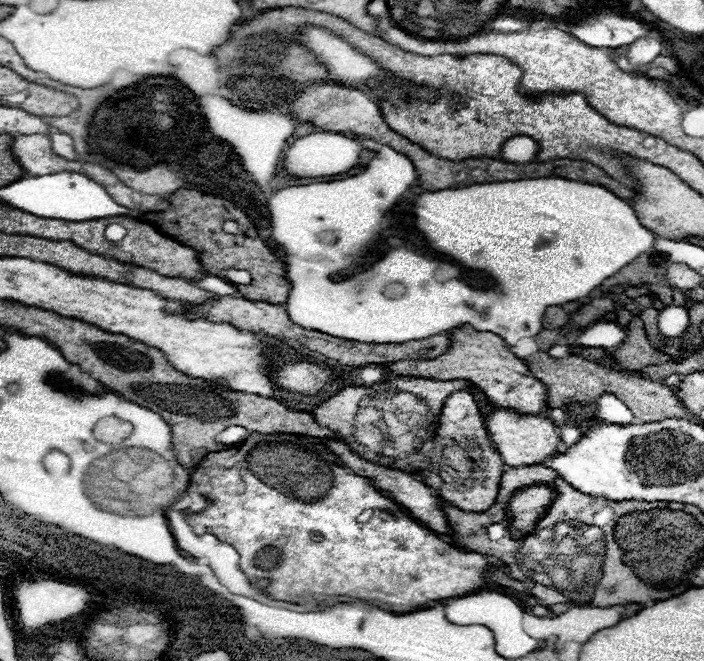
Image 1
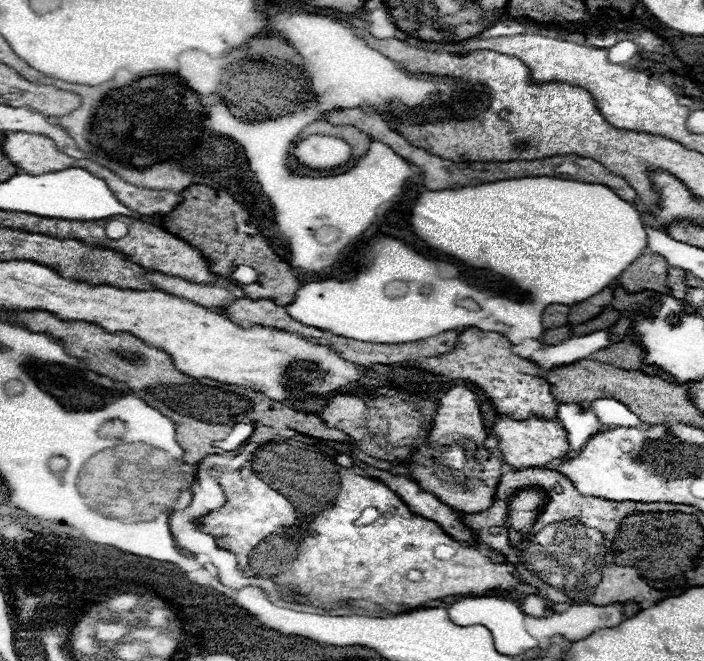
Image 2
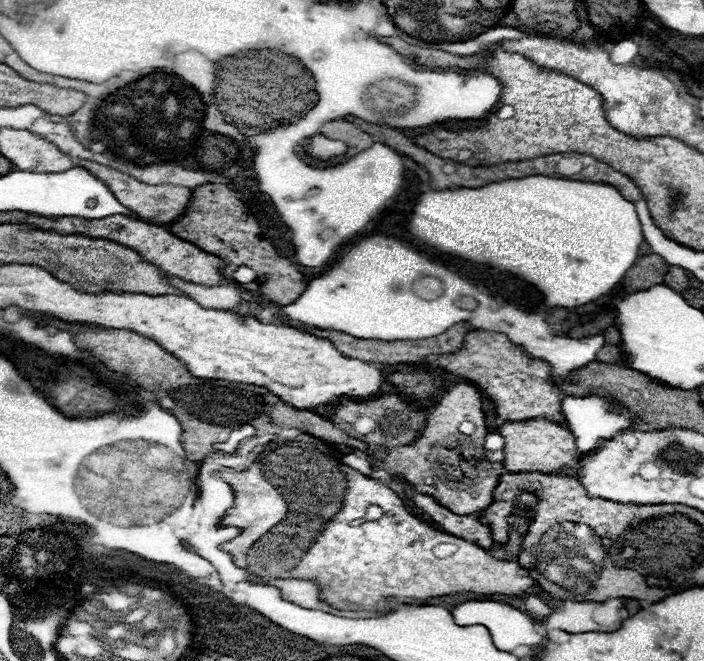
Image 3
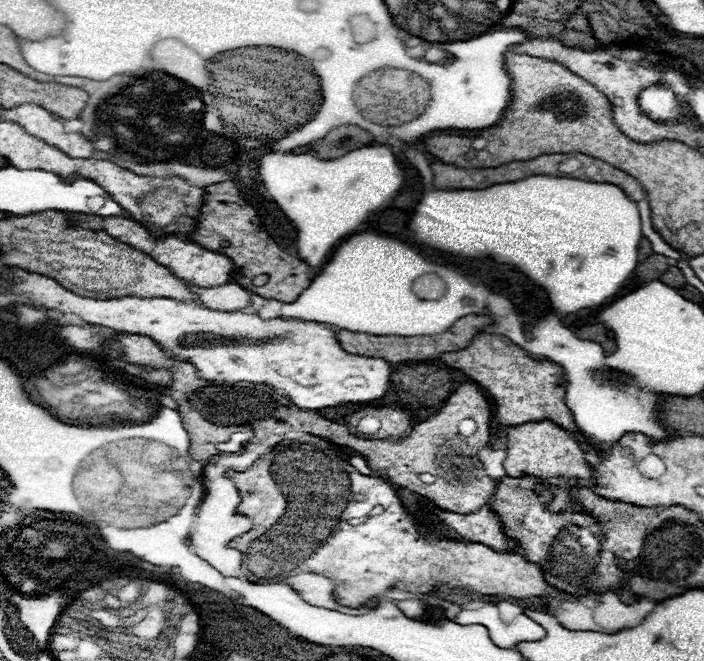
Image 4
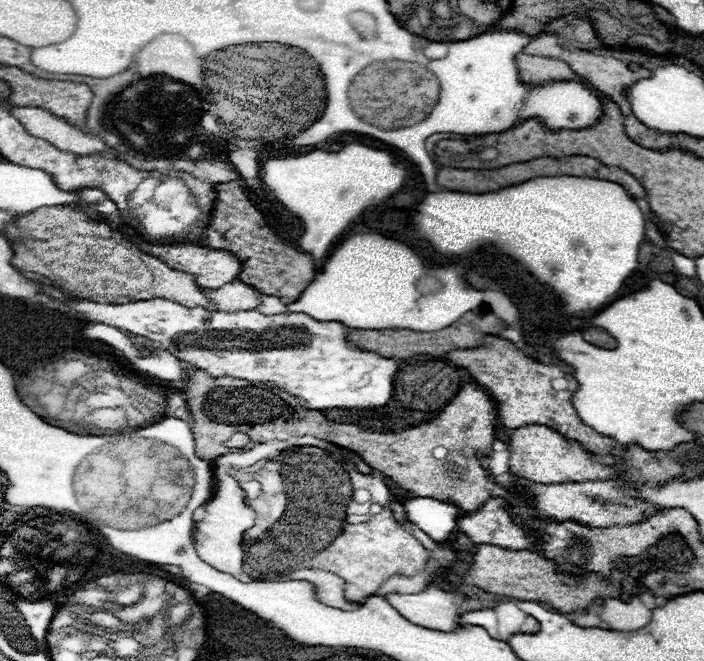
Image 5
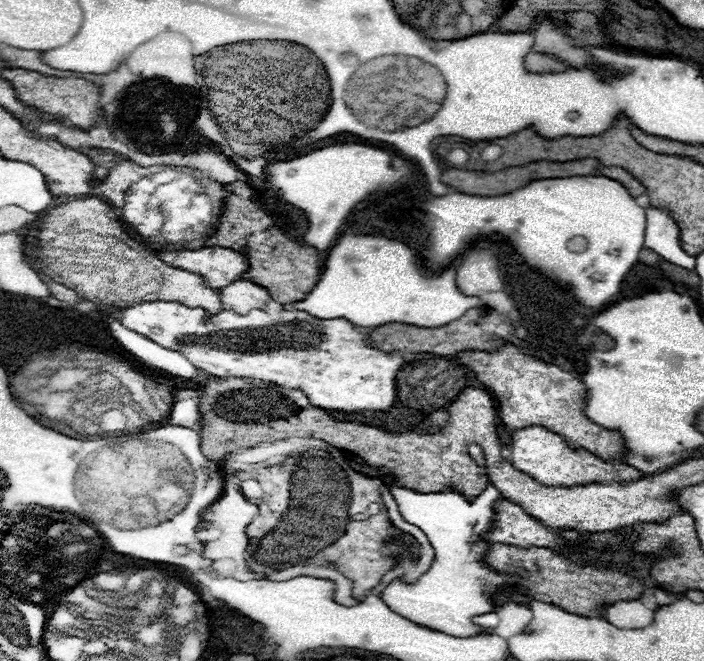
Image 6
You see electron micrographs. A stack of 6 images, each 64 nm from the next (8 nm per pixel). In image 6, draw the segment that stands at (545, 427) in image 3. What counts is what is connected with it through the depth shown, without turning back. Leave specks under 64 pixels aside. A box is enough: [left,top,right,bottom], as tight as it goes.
[510,426,642,486]

